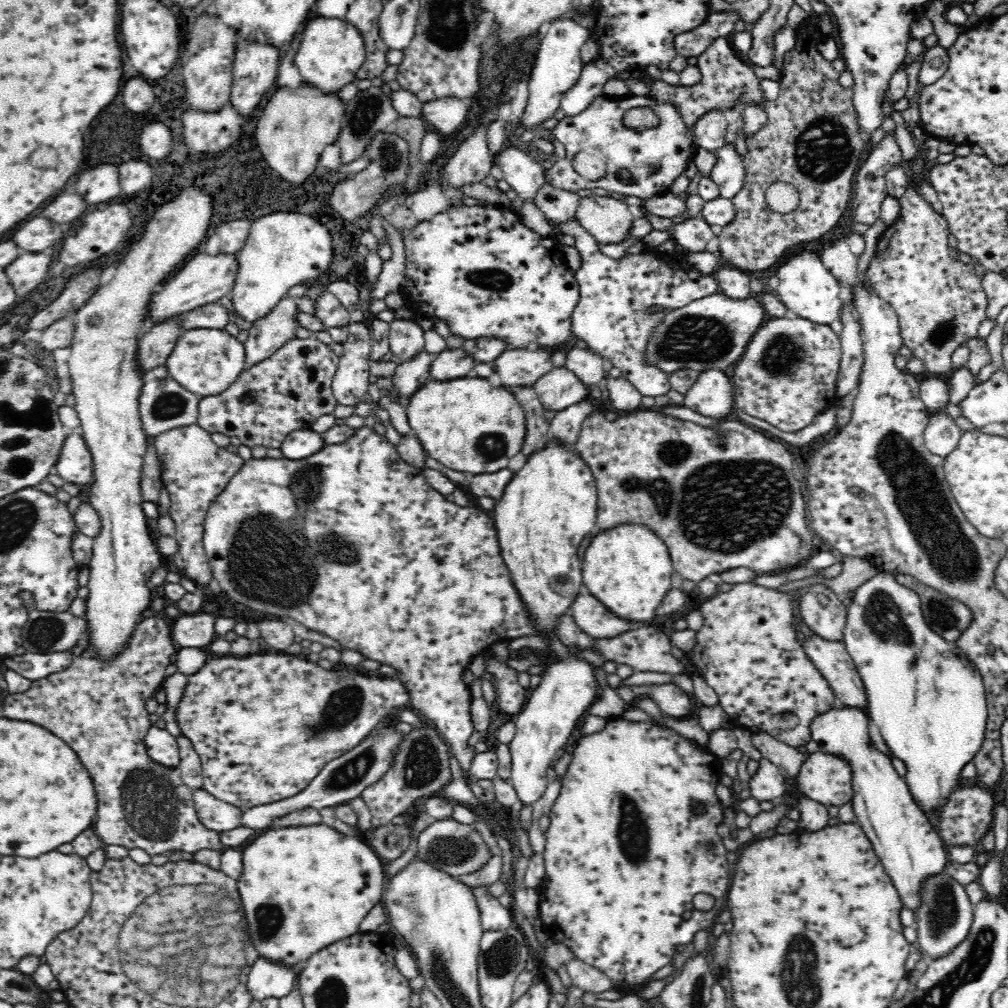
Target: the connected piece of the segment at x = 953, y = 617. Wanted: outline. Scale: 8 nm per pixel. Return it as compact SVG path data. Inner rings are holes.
M898 573L895 578L920 596L925 622L947 642L957 642L973 624L973 611L958 598L949 598L907 574Z

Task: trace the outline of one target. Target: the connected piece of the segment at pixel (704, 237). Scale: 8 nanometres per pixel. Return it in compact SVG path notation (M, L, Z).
M698 217L684 219L674 226L674 240L685 252L704 252L706 243L715 238L710 225Z

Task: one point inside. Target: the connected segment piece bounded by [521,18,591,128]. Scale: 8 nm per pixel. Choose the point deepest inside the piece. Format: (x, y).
(557, 64)

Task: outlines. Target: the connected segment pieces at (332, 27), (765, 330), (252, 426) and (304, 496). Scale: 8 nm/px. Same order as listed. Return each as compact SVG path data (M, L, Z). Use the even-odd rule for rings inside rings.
M314 16L308 20L301 32L302 38L296 52L296 64L303 81L320 91L336 93L357 78L358 69L366 60L366 45L360 30L341 18Z
M770 318L756 331L732 376L736 410L760 418L782 432L798 432L814 422L814 416L835 406L838 372L841 362L841 340L834 325L818 325L808 319Z
M314 336L309 339L298 337L288 340L270 358L257 362L250 368L245 368L236 382L224 390L222 394L203 397L199 402L198 422L209 433L220 432L226 436L236 436L241 444L248 448L282 448L282 444L292 432L298 430L312 430L312 424L322 414L334 412L338 406L338 399L334 396L332 382L338 370L339 357L334 355L328 345L324 345Z
M363 427L356 430L356 436L346 440L344 444L327 444L320 452L304 460L266 457L264 460L253 458L251 461L244 462L242 470L232 478L230 484L224 488L224 492L210 505L204 522L203 543L215 579L214 588L218 588L220 584L222 590L232 600L246 604L248 608L254 608L258 612L290 616L302 626L334 638L336 642L342 644L342 648L346 646L348 649L358 651L365 659L380 662L383 666L392 666L398 672L398 679L406 687L410 706L422 719L434 725L434 729L450 745L452 754L462 767L462 772L468 774L475 752L466 749L466 745L475 729L470 717L470 703L473 697L468 684L462 679L464 672L477 656L492 648L494 644L509 643L515 638L540 634L502 558L491 513L480 507L462 507L448 501L443 494L434 490L421 471L401 458L397 447L388 443L384 436L380 437L372 427ZM280 488L292 490L298 504L298 514L286 520L280 520Z

